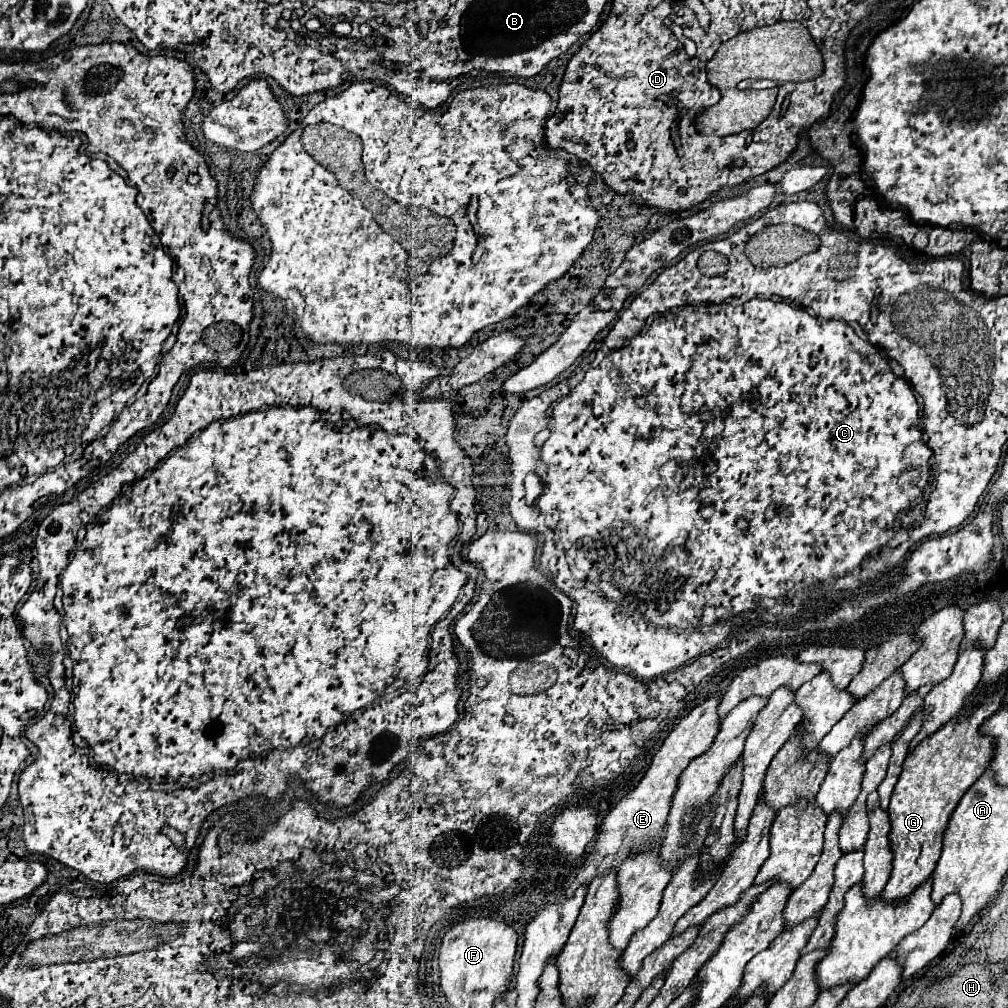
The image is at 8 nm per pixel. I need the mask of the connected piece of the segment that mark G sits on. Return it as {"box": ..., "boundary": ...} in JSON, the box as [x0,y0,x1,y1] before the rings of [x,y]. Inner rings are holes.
{"box":[880,687,1004,901],"boundary":[[[1004,687],[1000,693],[984,699],[974,713],[966,719],[950,719],[940,731],[924,739],[904,761],[900,779],[894,787],[890,799],[890,849],[892,849],[892,873],[890,879],[880,895],[882,901],[896,901],[910,895],[918,885],[930,879],[942,851],[942,833],[946,823],[956,809],[962,795],[972,787],[974,781],[986,771],[990,753],[992,753],[992,739],[980,735],[978,729],[984,719],[998,711],[1002,703]]]}

